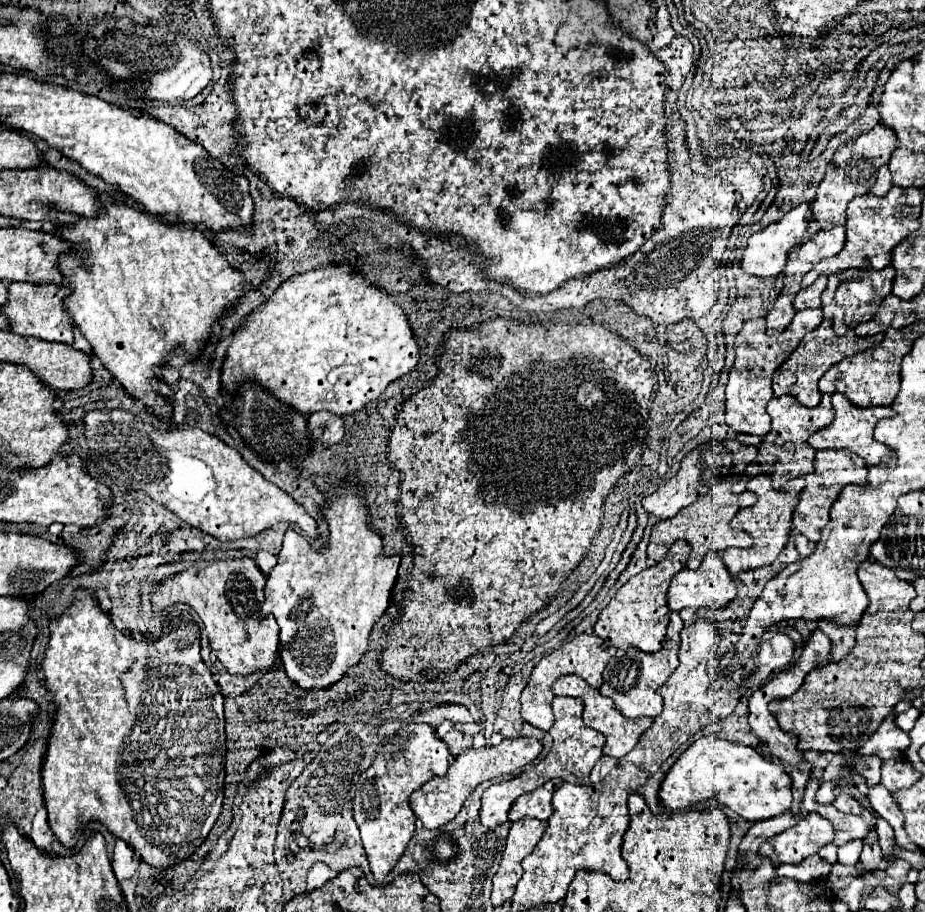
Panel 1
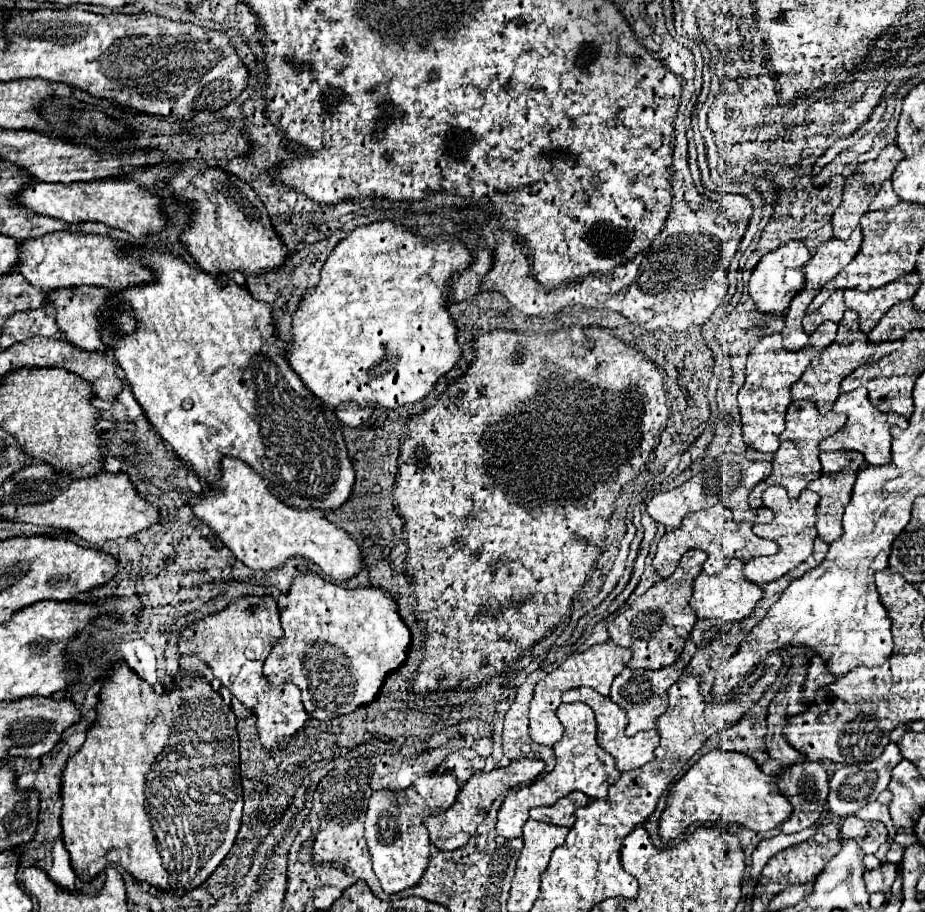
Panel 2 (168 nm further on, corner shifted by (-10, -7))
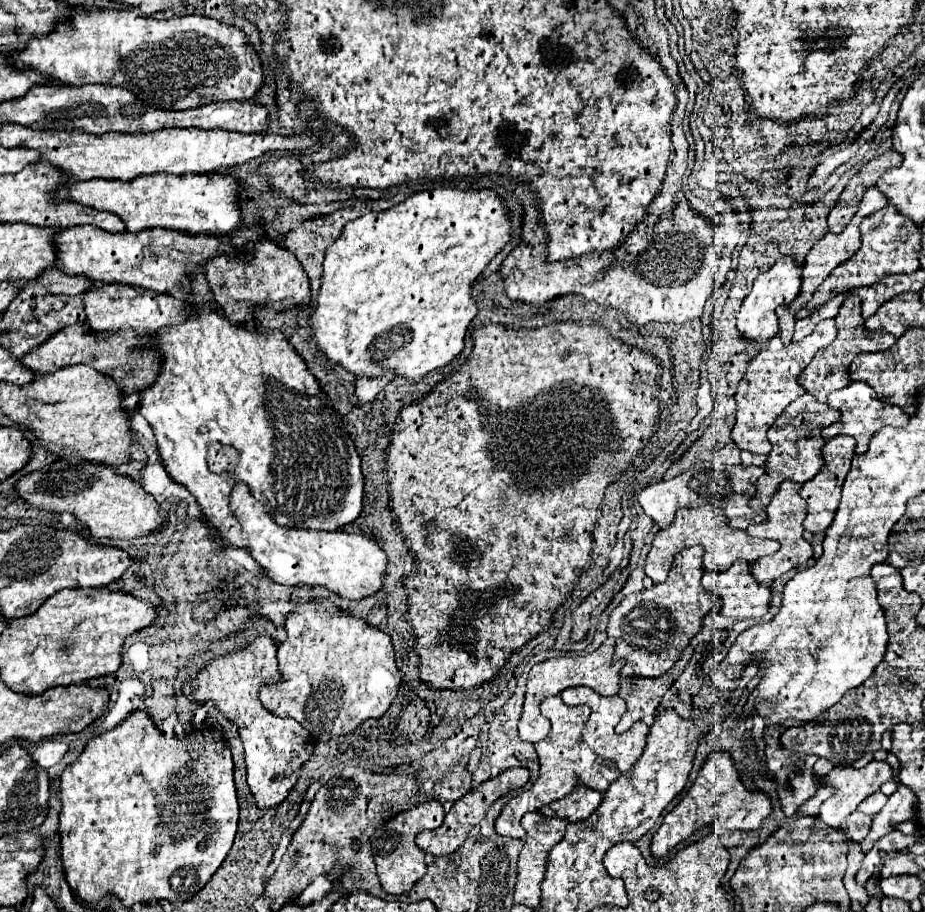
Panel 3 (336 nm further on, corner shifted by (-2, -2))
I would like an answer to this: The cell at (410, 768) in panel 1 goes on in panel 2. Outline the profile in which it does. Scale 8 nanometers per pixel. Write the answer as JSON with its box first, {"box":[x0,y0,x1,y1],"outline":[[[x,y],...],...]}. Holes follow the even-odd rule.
{"box":[366,772,456,894],"outline":[[[432,772],[418,778],[412,788],[402,792],[374,792],[366,810],[366,842],[374,862],[374,874],[378,876],[386,894],[398,894],[418,884],[430,860],[430,840],[424,818],[448,810],[454,804],[456,794],[456,776],[450,772],[444,772],[442,776]]]}

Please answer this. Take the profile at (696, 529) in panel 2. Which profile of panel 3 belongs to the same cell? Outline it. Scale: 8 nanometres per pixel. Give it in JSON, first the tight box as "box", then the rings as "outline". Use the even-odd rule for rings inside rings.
{"box":[646,505,778,583],"outline":[[[704,505],[700,509],[678,509],[674,523],[666,529],[660,529],[652,541],[652,549],[648,551],[646,557],[646,575],[654,581],[654,583],[662,583],[668,577],[670,571],[670,563],[674,559],[674,555],[686,547],[692,545],[702,545],[704,547],[704,567],[706,571],[726,571],[736,559],[746,559],[750,563],[754,563],[756,559],[770,555],[772,551],[776,551],[778,543],[772,539],[756,539],[750,537],[746,531],[740,529],[732,529],[726,521],[726,515],[722,511],[722,507],[712,507],[712,505]]]}

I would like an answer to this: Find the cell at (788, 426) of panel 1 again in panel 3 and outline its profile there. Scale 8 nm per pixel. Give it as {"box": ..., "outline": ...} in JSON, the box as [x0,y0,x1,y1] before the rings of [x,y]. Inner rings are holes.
{"box":[750,393,840,513],"outline":[[[805,393],[784,409],[784,413],[768,429],[768,439],[772,443],[772,451],[770,451],[770,455],[766,459],[764,475],[756,481],[754,499],[750,501],[750,507],[756,513],[766,509],[770,495],[776,491],[776,487],[784,479],[790,479],[790,481],[796,481],[796,483],[806,483],[820,471],[820,467],[822,467],[820,449],[824,445],[822,429],[828,423],[834,423],[838,417],[840,417],[840,411],[828,407],[826,403],[819,402],[808,393]]]}

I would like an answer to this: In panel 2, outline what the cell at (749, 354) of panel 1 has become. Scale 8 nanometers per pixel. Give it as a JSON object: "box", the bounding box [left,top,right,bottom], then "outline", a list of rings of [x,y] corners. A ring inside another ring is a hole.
{"box":[738,322,838,454],"outline":[[[824,322],[820,328],[810,336],[808,346],[798,352],[794,358],[792,354],[780,354],[786,351],[782,345],[782,335],[774,333],[758,342],[758,346],[752,350],[746,362],[746,382],[738,392],[738,404],[740,404],[740,416],[742,416],[742,434],[746,446],[774,454],[778,450],[778,436],[784,430],[784,414],[788,410],[788,404],[792,402],[790,386],[802,376],[806,370],[806,364],[810,364],[812,356],[824,348],[828,348],[838,332],[838,324]]]}

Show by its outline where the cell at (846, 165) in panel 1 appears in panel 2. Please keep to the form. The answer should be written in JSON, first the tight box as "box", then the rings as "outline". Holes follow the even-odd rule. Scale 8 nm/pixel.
{"box":[832,144,904,240],"outline":[[[890,144],[890,146],[886,146],[886,148],[880,152],[880,156],[878,156],[874,162],[858,164],[856,174],[852,174],[852,176],[846,180],[842,204],[838,206],[838,210],[836,210],[834,216],[832,216],[832,228],[834,228],[834,236],[836,236],[836,238],[846,240],[846,238],[850,236],[850,232],[860,224],[860,218],[866,214],[868,204],[874,200],[874,196],[876,196],[876,192],[880,190],[882,182],[892,176],[896,164],[898,164],[902,158],[904,158],[904,152],[902,152],[896,144]]]}

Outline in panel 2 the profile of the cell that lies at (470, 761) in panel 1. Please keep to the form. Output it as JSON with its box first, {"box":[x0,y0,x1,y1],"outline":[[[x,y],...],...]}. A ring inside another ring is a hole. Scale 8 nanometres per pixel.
{"box":[424,760,544,852],"outline":[[[516,760],[508,768],[496,768],[492,772],[476,772],[464,784],[464,788],[460,790],[452,808],[448,808],[446,812],[442,812],[438,816],[428,816],[424,820],[424,826],[428,828],[428,834],[430,834],[430,842],[438,850],[444,850],[444,852],[464,846],[470,840],[470,836],[476,832],[478,824],[484,820],[486,812],[490,810],[490,806],[494,804],[496,798],[520,788],[522,784],[528,784],[528,782],[536,780],[542,772],[544,772],[544,762],[542,760]]]}

